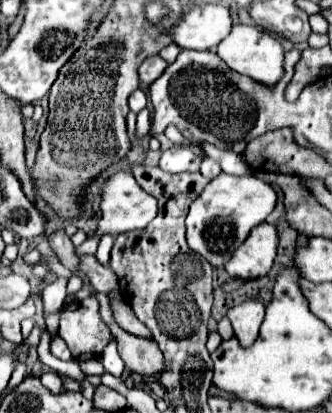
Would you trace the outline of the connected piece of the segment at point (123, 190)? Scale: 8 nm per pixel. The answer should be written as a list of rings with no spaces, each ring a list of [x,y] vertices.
[[[115,173],[113,177],[107,179],[105,187],[103,187],[103,201],[101,201],[101,209],[103,209],[103,217],[99,221],[99,227],[95,231],[95,235],[91,235],[89,239],[85,239],[85,243],[81,243],[75,253],[95,253],[97,245],[101,241],[103,235],[119,235],[125,231],[133,231],[133,229],[145,229],[149,221],[155,219],[157,215],[157,199],[153,195],[149,195],[147,191],[143,191],[139,187],[139,183],[133,179],[131,173]]]

